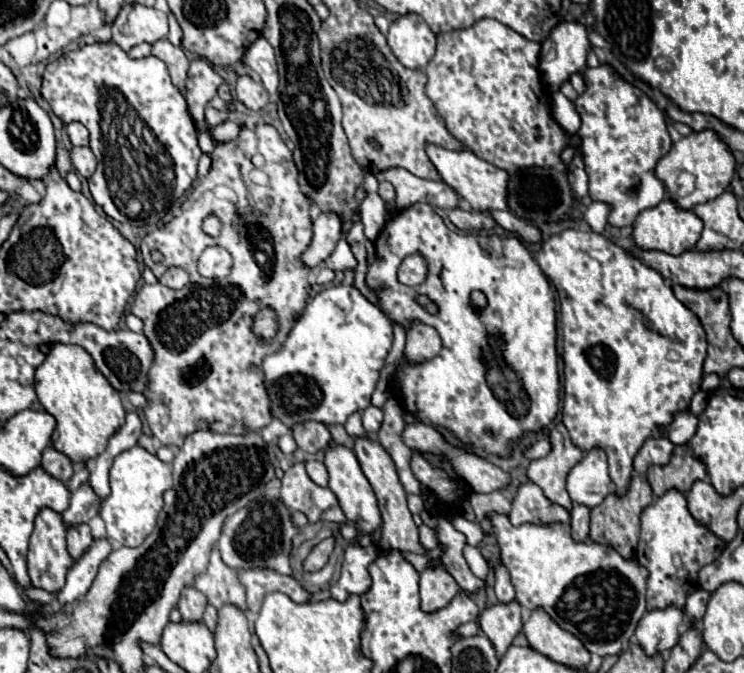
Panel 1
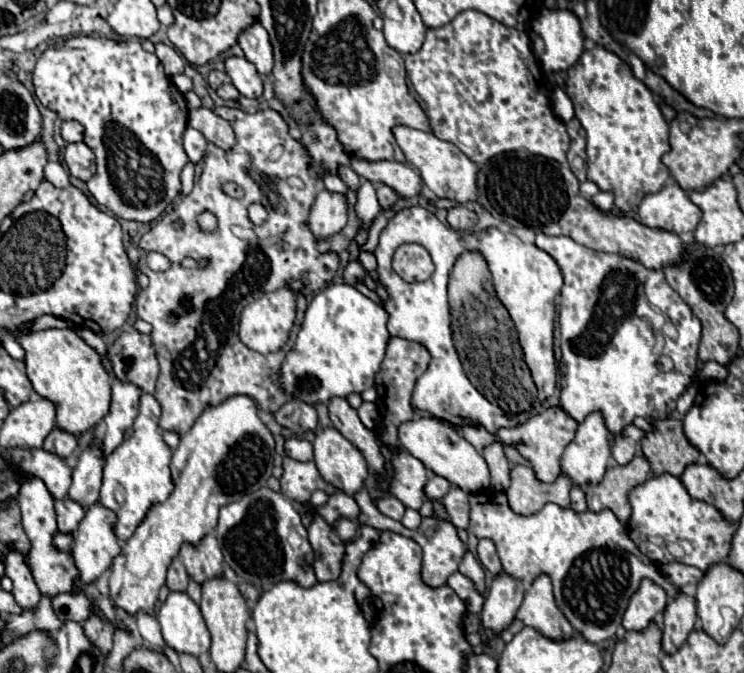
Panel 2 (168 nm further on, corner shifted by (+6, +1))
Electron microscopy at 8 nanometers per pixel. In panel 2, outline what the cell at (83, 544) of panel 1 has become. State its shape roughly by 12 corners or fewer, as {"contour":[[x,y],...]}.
{"contour":[[71,498],[55,500],[59,530],[73,534],[85,508]]}

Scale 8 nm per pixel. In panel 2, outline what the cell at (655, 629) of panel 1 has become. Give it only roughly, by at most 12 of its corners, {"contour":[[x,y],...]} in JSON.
{"contour":[[643,578],[623,614],[625,630],[645,630],[665,610],[667,594]]}

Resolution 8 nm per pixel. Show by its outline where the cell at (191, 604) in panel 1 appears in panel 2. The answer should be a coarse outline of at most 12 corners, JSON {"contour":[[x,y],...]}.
{"contour":[[179,558],[167,568],[167,588],[185,592],[187,572]]}

